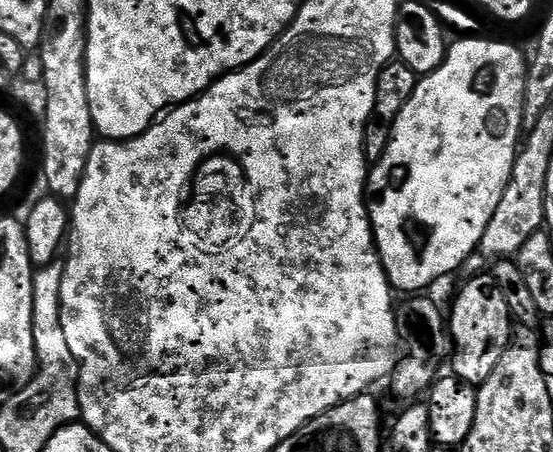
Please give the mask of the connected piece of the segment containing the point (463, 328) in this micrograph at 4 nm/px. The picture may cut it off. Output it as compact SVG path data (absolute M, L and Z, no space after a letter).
M472 275L460 289L450 313L451 372L477 387L490 379L490 371L498 367L498 359L514 336L514 320L506 298L492 275Z

